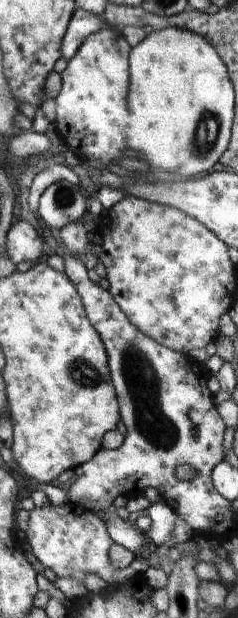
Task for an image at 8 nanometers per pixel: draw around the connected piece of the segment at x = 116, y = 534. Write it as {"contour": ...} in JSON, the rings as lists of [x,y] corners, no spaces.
{"contour":[[[114,507],[101,511],[106,513],[107,531],[115,544],[122,545],[125,549],[134,553],[136,557],[145,545],[151,546],[149,539],[145,535],[140,534],[133,528],[132,524],[128,524],[115,513],[116,509]]]}

